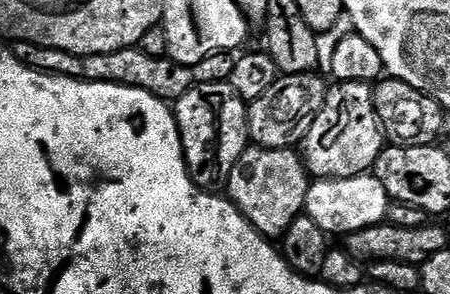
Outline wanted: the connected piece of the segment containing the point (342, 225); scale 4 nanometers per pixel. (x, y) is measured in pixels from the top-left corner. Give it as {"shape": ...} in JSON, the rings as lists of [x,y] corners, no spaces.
{"shape":[[[368,172],[358,174],[352,178],[321,178],[312,181],[307,193],[307,209],[305,213],[315,221],[317,228],[321,228],[328,236],[335,236],[335,234],[346,236],[357,232],[361,228],[379,225],[387,217],[388,205],[389,199],[385,188],[381,188],[381,180],[377,180],[374,173]]]}

